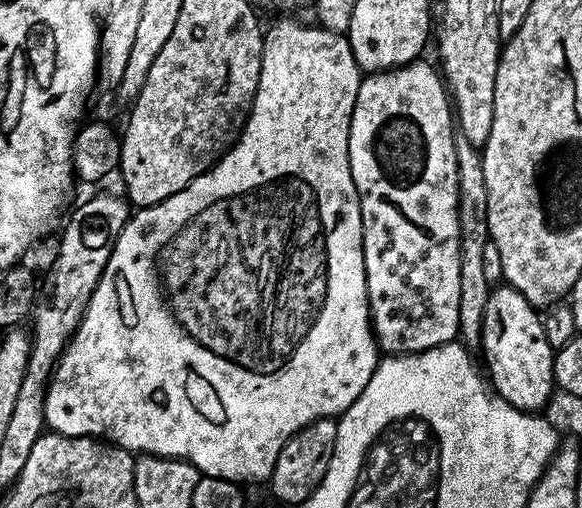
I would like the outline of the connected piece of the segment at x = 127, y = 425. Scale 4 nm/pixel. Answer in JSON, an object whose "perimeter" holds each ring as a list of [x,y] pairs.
{"perimeter":[[[279,20],[267,28],[264,33],[265,45],[263,46],[263,58],[259,70],[259,86],[255,90],[255,102],[249,111],[249,117],[245,123],[241,137],[235,141],[232,148],[202,174],[195,178],[179,194],[171,194],[163,202],[159,202],[150,208],[134,211],[130,215],[125,229],[119,234],[117,244],[113,247],[111,258],[91,294],[91,298],[85,307],[85,316],[79,322],[79,326],[69,337],[69,345],[65,347],[65,353],[61,361],[53,369],[53,379],[49,381],[49,388],[45,392],[45,423],[52,431],[64,436],[91,436],[100,438],[110,444],[118,444],[134,454],[147,456],[172,456],[178,460],[185,460],[188,464],[194,464],[202,476],[214,476],[240,482],[248,486],[256,480],[268,481],[269,476],[275,470],[275,462],[279,458],[279,450],[283,450],[293,435],[303,430],[311,422],[316,420],[328,420],[340,417],[363,394],[367,382],[371,382],[371,374],[377,369],[379,349],[377,338],[373,334],[373,322],[369,319],[369,295],[367,294],[367,274],[365,273],[365,259],[363,258],[363,226],[361,225],[361,199],[357,197],[355,182],[351,178],[351,166],[349,165],[349,127],[351,126],[351,114],[355,110],[355,98],[359,94],[359,86],[363,79],[361,67],[355,62],[355,54],[349,45],[348,35],[340,32],[332,32],[312,23],[300,24],[297,20]]]}

